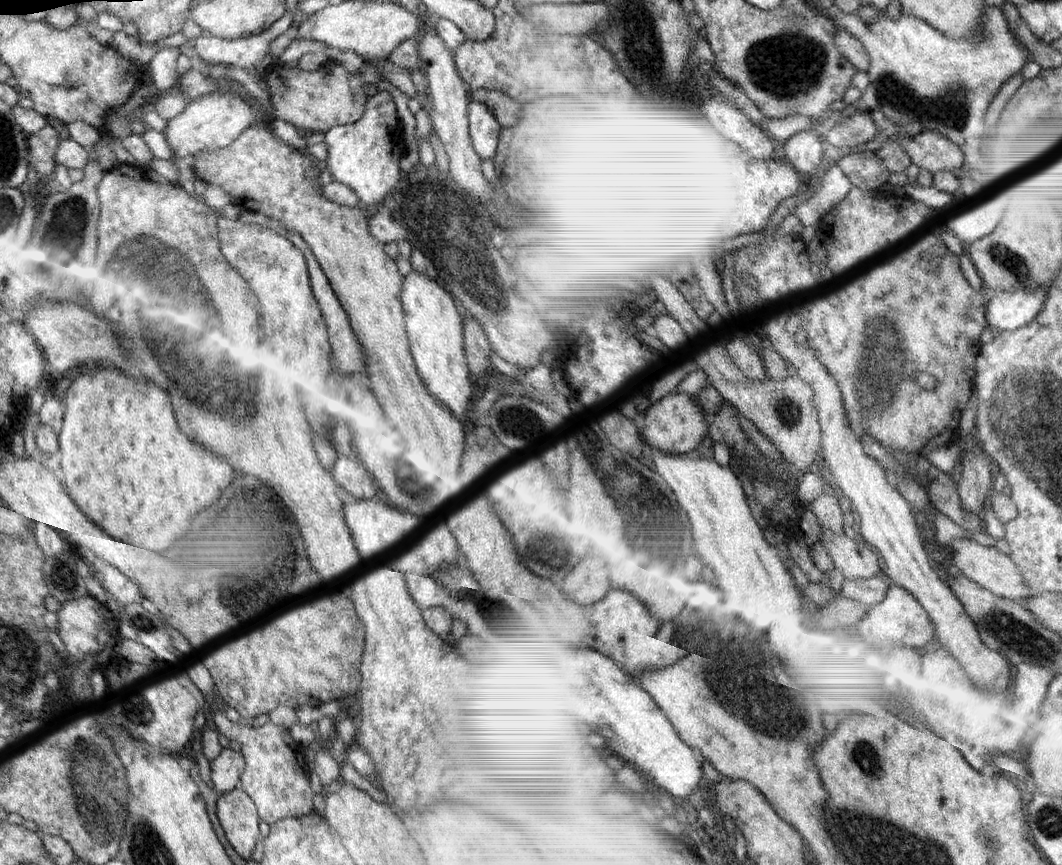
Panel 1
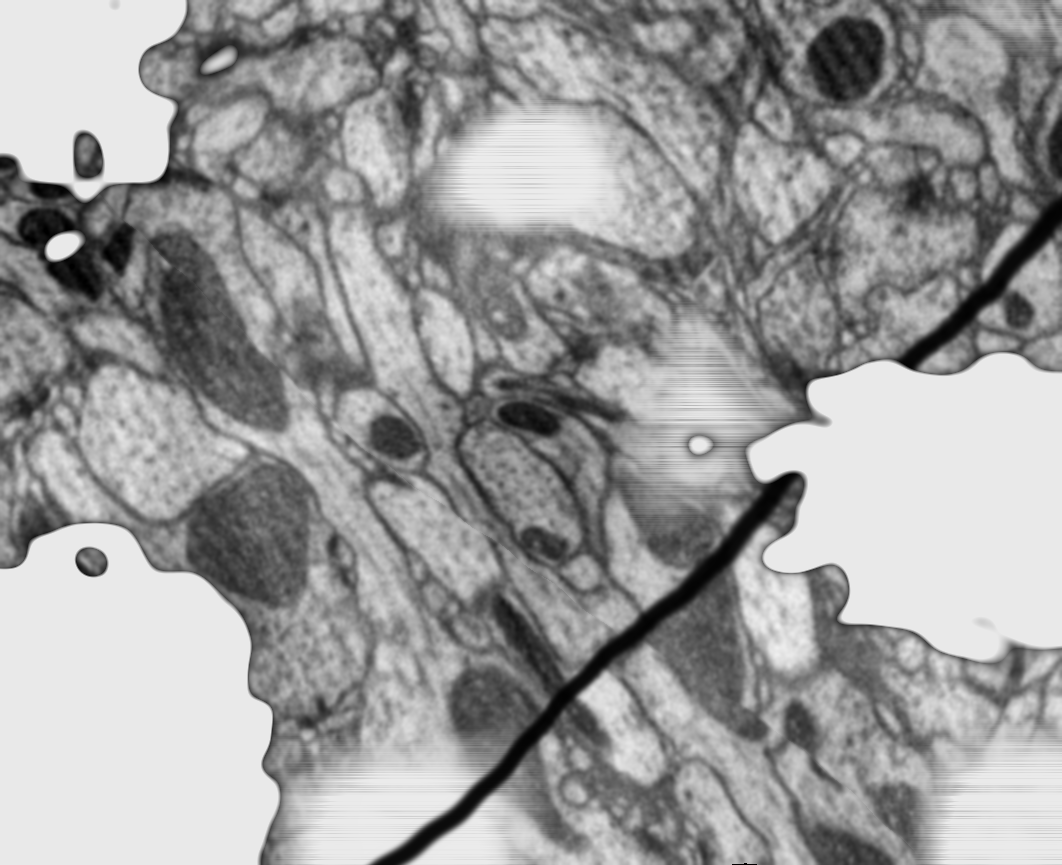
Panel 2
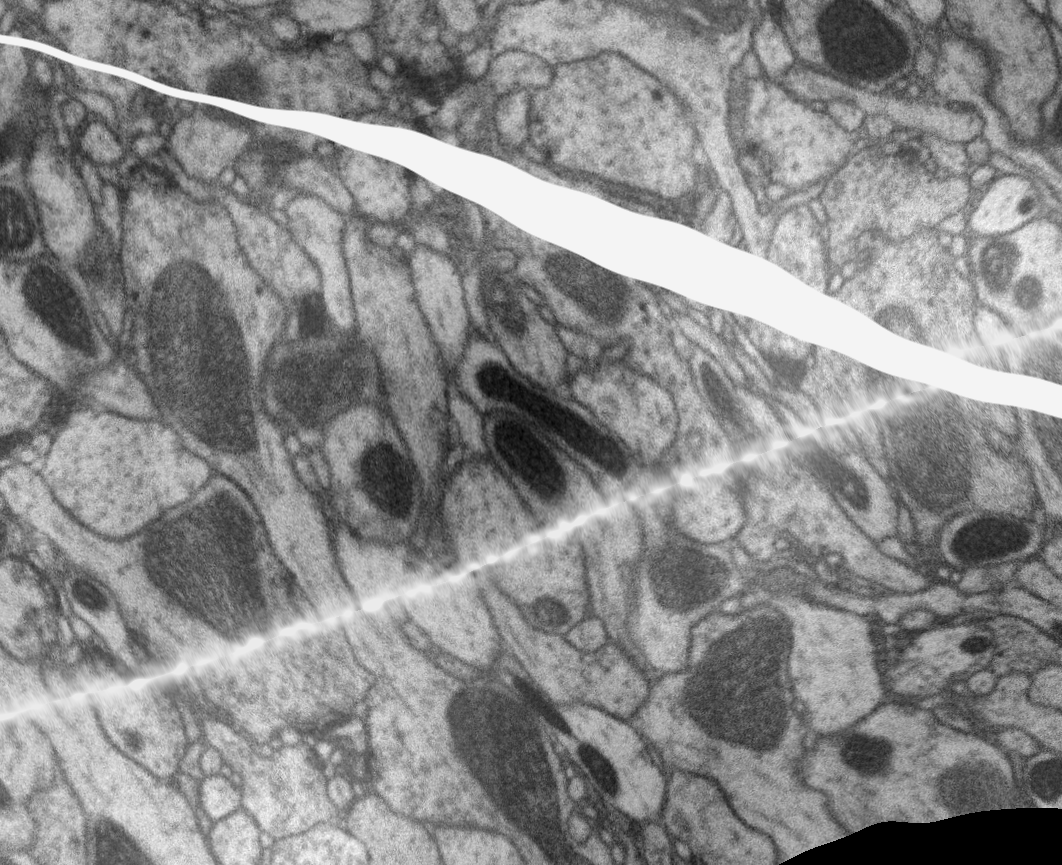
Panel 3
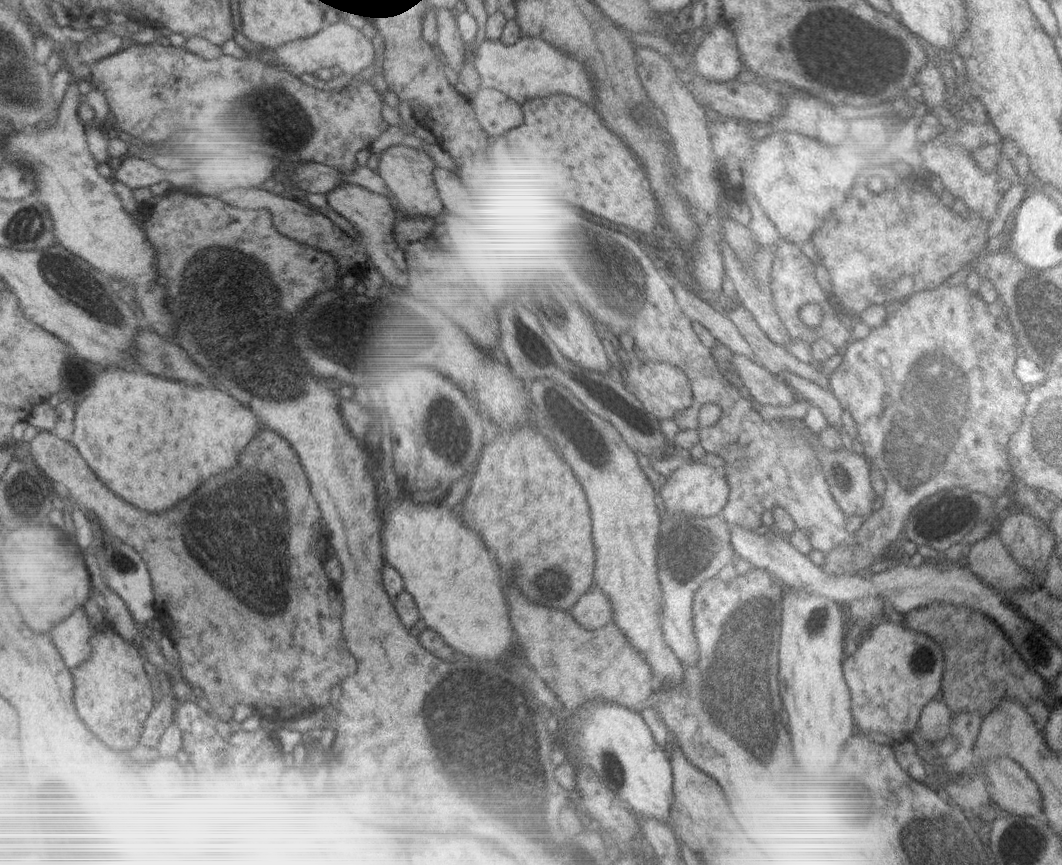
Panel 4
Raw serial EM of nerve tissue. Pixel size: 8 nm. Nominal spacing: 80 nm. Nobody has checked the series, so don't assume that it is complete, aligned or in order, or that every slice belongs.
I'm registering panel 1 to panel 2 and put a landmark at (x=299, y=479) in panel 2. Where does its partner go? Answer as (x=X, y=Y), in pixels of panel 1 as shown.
(x=288, y=514)

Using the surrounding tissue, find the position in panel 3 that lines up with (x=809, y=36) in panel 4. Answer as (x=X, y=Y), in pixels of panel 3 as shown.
(x=839, y=22)

